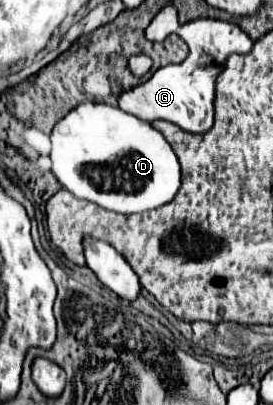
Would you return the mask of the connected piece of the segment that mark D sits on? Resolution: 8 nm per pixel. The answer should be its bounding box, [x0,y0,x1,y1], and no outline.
[50,103,180,215]

